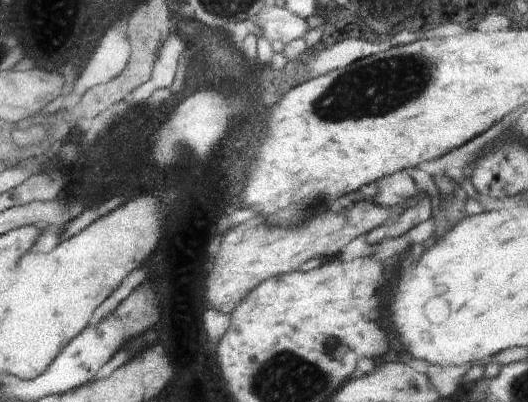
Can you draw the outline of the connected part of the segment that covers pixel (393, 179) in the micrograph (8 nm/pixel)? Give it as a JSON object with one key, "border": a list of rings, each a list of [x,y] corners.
{"border":[[[405,170],[396,171],[393,174],[389,174],[374,181],[376,185],[376,194],[374,195],[374,201],[381,206],[399,207],[406,204],[418,191],[419,186],[411,178],[411,175]]]}

